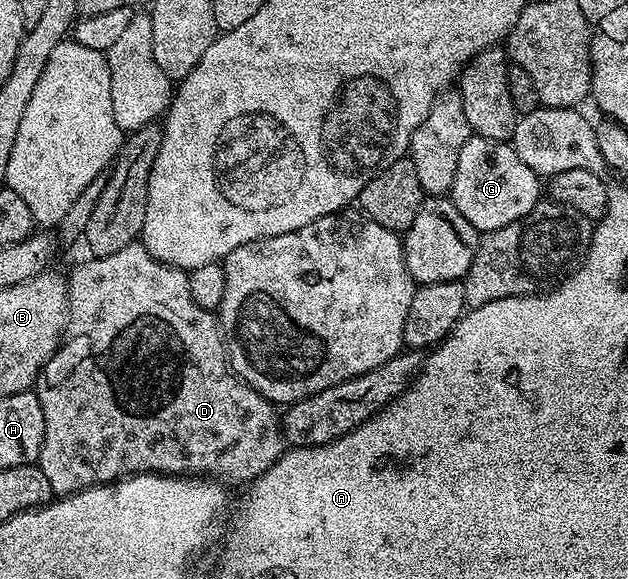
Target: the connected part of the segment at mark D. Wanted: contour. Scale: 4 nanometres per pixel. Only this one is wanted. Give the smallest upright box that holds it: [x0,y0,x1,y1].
[35,241,286,496]

